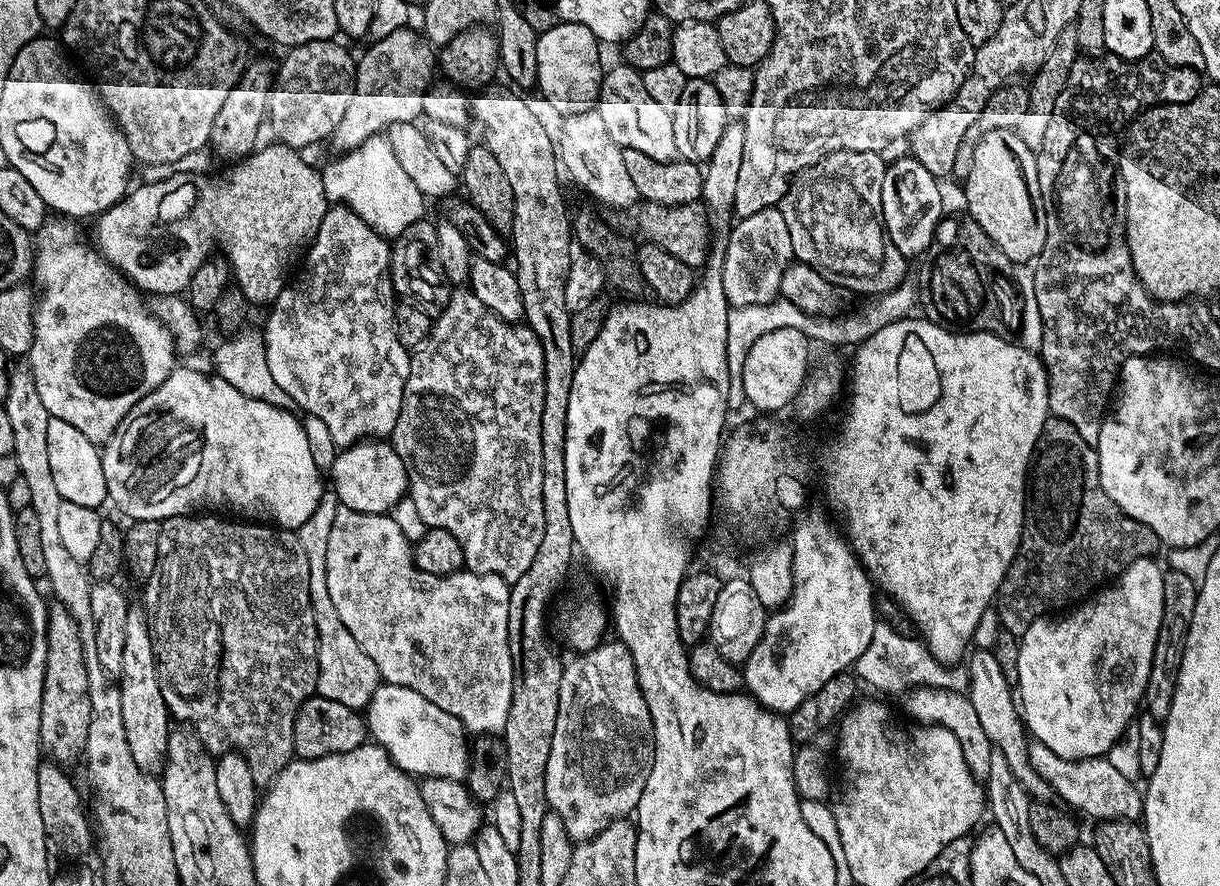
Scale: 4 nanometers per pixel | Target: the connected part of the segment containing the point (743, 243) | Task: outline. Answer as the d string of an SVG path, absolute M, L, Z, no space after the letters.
M773 206L735 222L737 224L733 226L728 245L724 248L724 265L720 268L723 299L728 299L732 308L747 304L769 304L780 296L782 274L794 260L786 218L780 213L779 207Z

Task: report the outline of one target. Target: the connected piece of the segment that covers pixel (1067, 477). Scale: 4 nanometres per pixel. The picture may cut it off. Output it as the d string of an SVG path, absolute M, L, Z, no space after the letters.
M1049 415L1048 421L1042 426L1042 434L1038 434L1038 442L1028 466L1020 545L996 592L994 611L999 619L999 627L1014 636L1024 636L1035 620L1087 597L1093 590L1124 572L1130 562L1147 556L1155 557L1156 551L1161 551L1161 548L1158 534L1154 534L1150 526L1127 516L1108 499L1106 490L1102 490L1095 447L1087 444L1082 434L1070 426L1070 422Z

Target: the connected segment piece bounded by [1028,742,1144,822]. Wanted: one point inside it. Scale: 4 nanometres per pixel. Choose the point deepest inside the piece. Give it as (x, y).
(1093, 786)

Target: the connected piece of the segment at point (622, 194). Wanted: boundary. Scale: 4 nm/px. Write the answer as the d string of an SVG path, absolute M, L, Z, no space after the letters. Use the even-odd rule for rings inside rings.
M597 109L569 113L562 122L558 141L558 160L563 171L596 201L612 208L633 208L639 203L634 182L623 161L623 148L607 133L606 122ZM565 168L565 169L564 169ZM567 171L567 172L566 172Z

